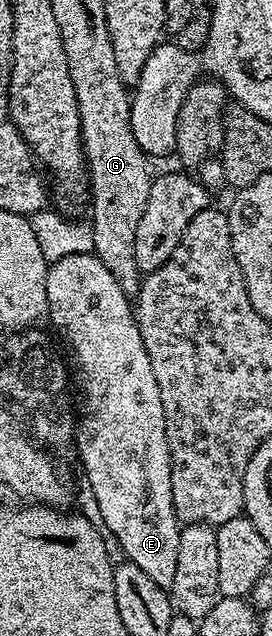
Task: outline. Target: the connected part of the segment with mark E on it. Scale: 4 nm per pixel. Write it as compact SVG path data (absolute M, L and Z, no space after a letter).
M93 252L68 255L49 266L46 273L46 301L48 302L47 318L52 319L56 331L66 347L64 351L70 366L70 379L74 384L75 394L78 396L78 418L74 423L74 451L80 454L80 463L84 466L84 475L88 478L88 487L92 490L96 511L100 514L99 522L106 529L110 529L110 533L114 533L114 537L118 537L118 545L122 545L127 562L138 565L138 569L142 569L142 573L146 573L146 577L150 577L150 581L154 581L154 585L165 589L171 588L174 581L174 569L178 566L178 537L182 524L174 513L174 497L170 485L172 462L166 437L166 421L162 413L162 397L158 393L158 381L154 381L154 369L150 369L150 357L142 342L141 331L136 325L133 304L129 296L123 293L118 281L111 276L106 265L102 264L102 261Z

